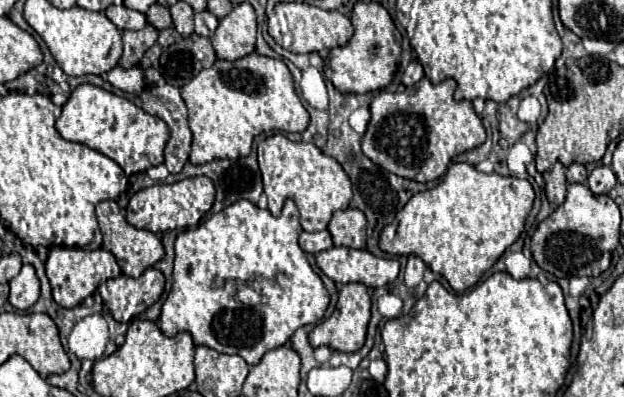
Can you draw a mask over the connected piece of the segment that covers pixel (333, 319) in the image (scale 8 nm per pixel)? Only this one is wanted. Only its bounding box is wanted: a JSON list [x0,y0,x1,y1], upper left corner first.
[309,283,371,353]

